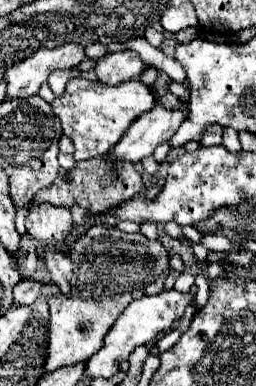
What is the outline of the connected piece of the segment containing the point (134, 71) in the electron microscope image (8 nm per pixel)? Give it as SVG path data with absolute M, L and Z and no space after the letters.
M110 52L94 64L94 74L102 84L122 84L126 80L138 78L146 64L136 52Z

